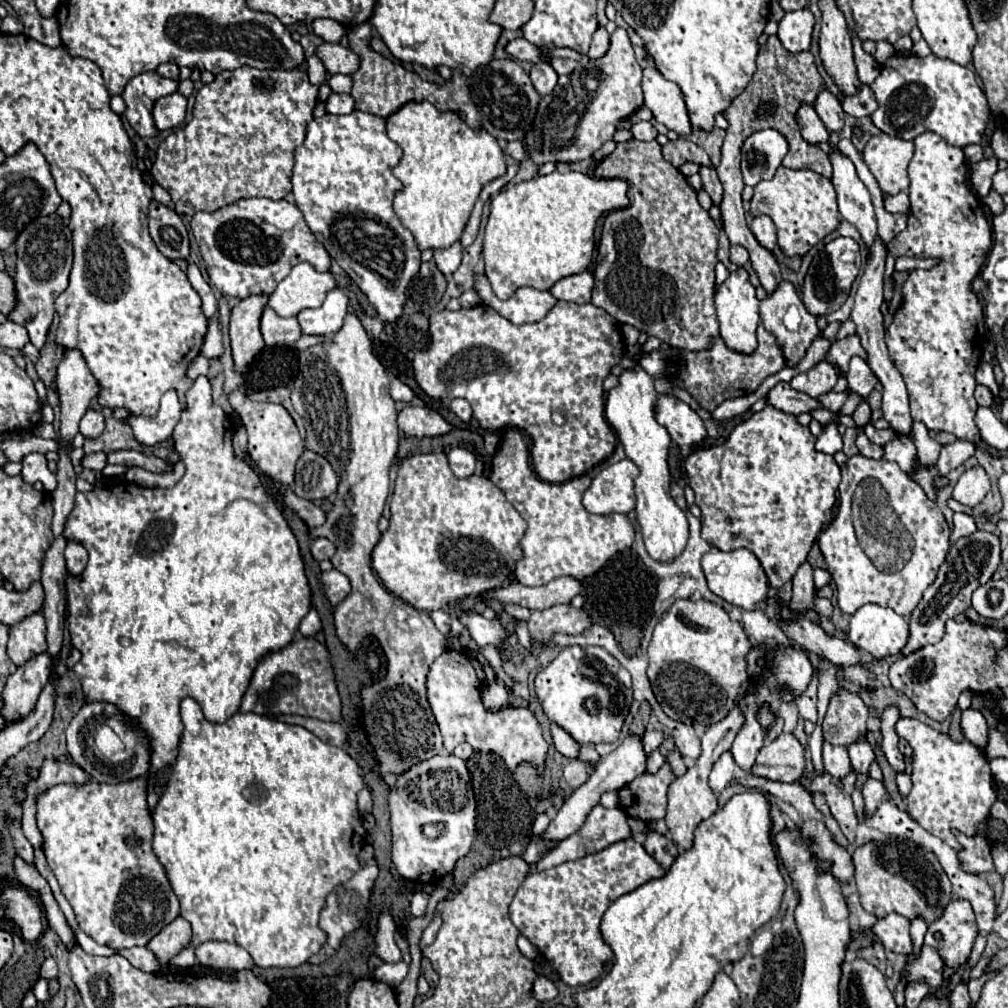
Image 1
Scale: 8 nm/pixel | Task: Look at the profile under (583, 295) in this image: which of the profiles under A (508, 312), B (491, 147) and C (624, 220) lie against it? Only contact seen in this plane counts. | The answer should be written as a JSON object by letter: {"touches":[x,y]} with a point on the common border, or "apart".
{"A":{"touches":[553,295]},"B":"apart","C":{"touches":[594,284]}}

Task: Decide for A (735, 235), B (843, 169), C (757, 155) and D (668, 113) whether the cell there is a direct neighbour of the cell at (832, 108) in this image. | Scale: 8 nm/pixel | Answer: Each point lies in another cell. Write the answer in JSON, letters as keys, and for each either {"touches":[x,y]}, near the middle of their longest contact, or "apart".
{"A":{"touches":[817,94]},"B":"apart","C":"apart","D":"apart"}

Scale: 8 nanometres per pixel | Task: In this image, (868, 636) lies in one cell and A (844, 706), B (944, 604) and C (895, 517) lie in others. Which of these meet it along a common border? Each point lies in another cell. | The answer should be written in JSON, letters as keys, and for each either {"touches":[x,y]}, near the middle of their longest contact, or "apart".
{"A":"apart","B":{"touches":[907,638]},"C":{"touches":[881,605]}}

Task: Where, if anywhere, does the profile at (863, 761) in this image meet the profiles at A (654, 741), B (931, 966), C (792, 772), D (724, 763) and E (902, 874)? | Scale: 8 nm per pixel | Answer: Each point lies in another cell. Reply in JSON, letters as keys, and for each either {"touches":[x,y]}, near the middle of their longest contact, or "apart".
{"A":"apart","B":"apart","C":"apart","D":"apart","E":"apart"}

